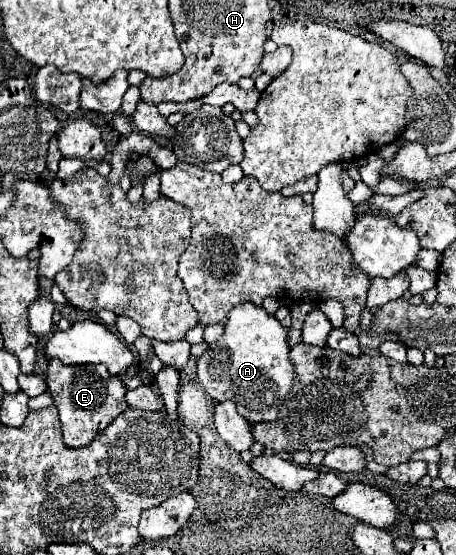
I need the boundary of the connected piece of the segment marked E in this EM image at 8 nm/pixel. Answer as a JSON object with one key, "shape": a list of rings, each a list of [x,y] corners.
{"shape":[[[56,359],[56,361],[50,361],[48,365],[46,383],[48,383],[48,391],[52,393],[54,405],[60,411],[62,435],[68,447],[84,447],[92,443],[92,439],[102,429],[106,429],[122,411],[128,409],[128,403],[124,399],[126,385],[120,381],[120,377],[110,375],[108,367],[104,365],[64,367]]]}

